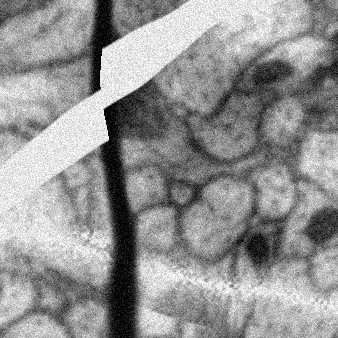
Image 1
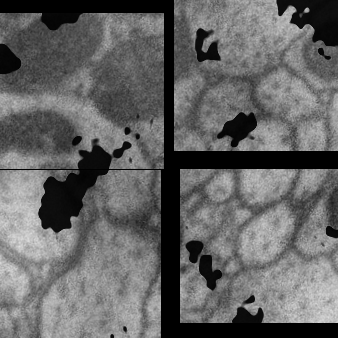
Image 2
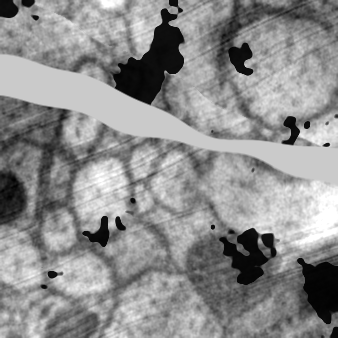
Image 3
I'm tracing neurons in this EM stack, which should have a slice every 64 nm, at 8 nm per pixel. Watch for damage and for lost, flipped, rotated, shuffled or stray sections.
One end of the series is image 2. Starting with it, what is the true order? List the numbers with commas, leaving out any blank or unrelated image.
2, 3, 1

